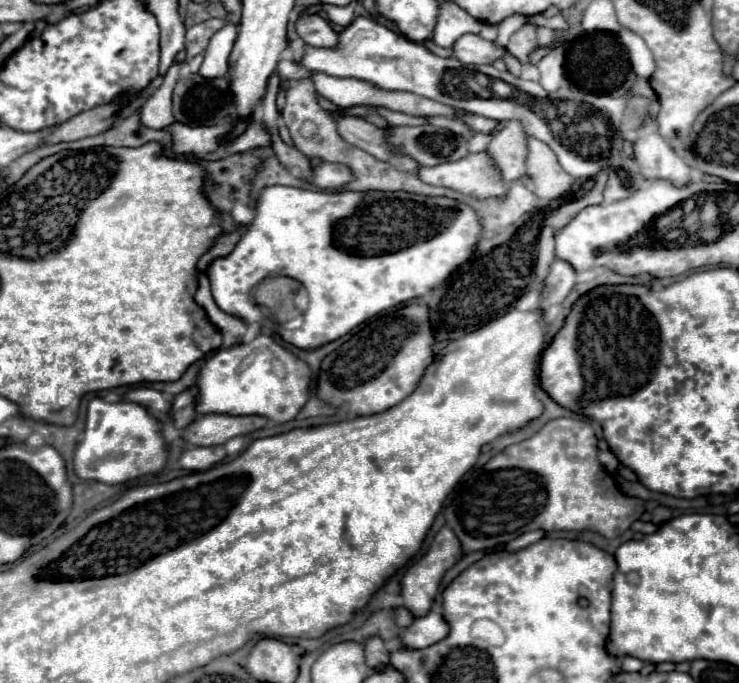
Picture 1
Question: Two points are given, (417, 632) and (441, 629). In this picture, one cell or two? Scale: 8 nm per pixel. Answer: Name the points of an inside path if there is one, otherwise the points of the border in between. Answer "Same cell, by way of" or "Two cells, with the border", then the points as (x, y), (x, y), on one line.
Same cell, by way of (427, 625)

